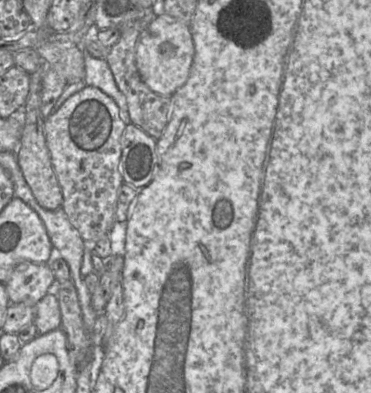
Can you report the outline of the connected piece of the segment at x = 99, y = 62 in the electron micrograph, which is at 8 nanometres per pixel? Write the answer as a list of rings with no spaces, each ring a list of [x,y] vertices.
[[[85,47],[82,51],[85,61],[86,74],[84,81],[86,85],[99,88],[109,95],[119,107],[123,122],[126,125],[131,123],[126,97],[119,90],[107,60],[95,58]]]

